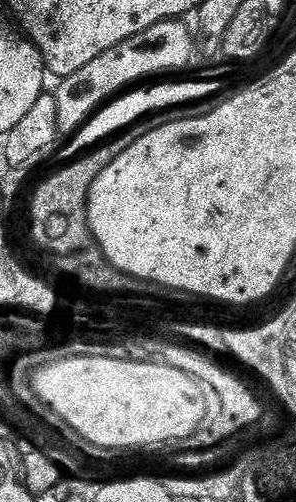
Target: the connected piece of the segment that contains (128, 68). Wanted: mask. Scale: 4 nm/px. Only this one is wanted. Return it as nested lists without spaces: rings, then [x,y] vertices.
[[[178,18],[166,19],[157,25],[149,25],[149,29],[145,29],[141,33],[113,45],[113,49],[101,53],[101,57],[93,57],[93,61],[89,61],[89,65],[85,65],[85,69],[77,69],[77,73],[62,79],[58,84],[60,87],[54,88],[53,91],[57,101],[57,121],[59,122],[60,136],[67,137],[78,131],[104,103],[116,98],[124,89],[130,88],[140,81],[150,80],[152,77],[190,68],[193,63],[193,60],[191,60],[193,31],[190,26],[186,27],[183,23],[186,22],[182,18]]]

